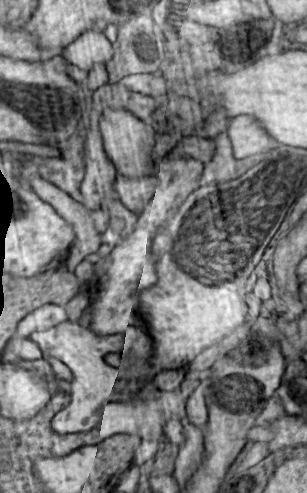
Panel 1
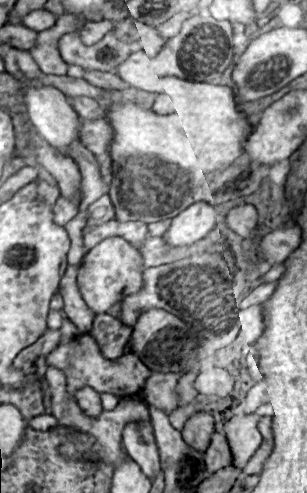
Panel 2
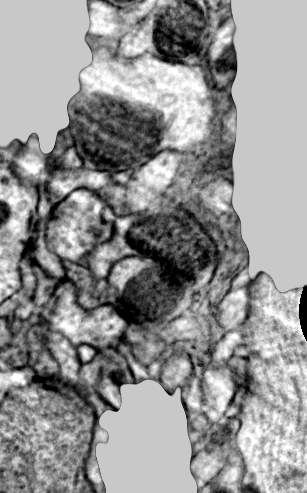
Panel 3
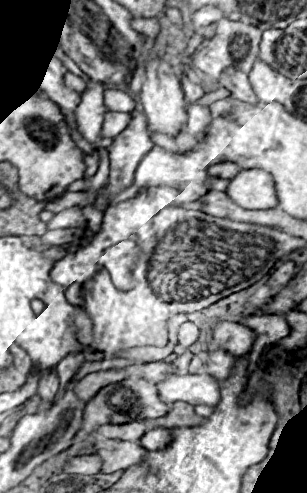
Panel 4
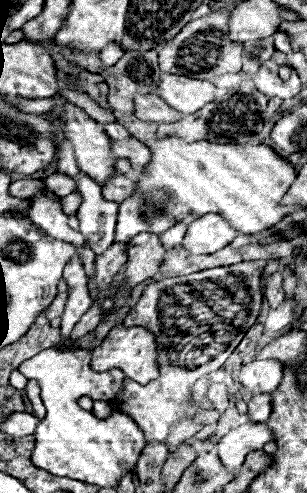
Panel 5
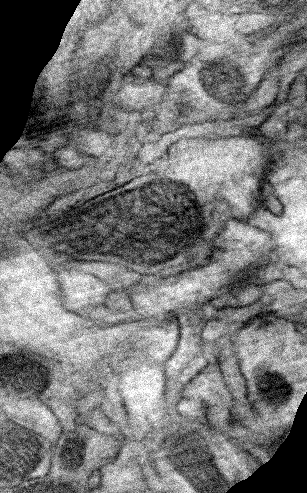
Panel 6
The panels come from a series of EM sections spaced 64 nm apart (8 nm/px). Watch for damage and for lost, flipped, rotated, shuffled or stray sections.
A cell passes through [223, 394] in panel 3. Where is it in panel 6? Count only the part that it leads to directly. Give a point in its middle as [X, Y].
[136, 91]

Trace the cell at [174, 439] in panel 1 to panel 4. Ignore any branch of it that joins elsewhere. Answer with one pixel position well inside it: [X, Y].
[47, 390]

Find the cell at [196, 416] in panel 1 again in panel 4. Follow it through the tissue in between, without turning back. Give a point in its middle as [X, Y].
[86, 389]

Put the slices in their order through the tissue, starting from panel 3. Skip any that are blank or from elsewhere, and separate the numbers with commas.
3, 2, 5, 4, 6, 1

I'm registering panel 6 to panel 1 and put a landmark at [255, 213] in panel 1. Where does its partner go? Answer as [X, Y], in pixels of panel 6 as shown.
[109, 221]

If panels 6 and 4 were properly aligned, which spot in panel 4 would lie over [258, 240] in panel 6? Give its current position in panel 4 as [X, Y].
[56, 273]

